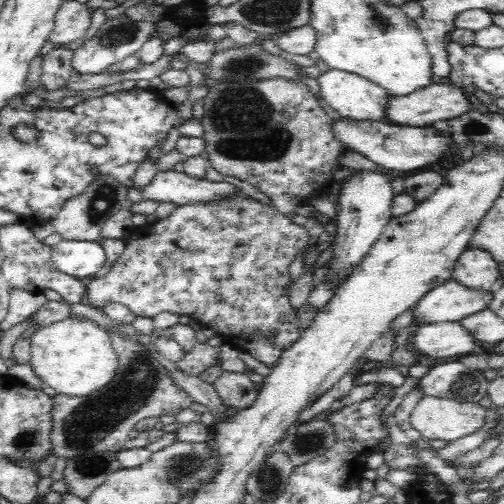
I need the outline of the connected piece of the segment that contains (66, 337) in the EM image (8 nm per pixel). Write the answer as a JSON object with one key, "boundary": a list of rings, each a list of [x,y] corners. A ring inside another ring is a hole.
{"boundary":[[[71,316],[39,328],[31,336],[31,358],[29,364],[45,385],[54,388],[58,395],[88,396],[104,388],[116,376],[118,355],[112,347],[107,330],[94,320],[82,316]]]}

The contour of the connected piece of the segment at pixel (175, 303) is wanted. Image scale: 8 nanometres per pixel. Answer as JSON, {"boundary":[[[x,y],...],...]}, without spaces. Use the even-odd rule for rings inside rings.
{"boundary":[[[237,189],[238,192],[234,196],[222,197],[222,200],[214,202],[196,202],[196,204],[179,205],[168,218],[164,220],[150,223],[150,230],[148,232],[142,232],[140,236],[135,238],[127,237],[128,243],[124,252],[116,258],[114,266],[105,276],[92,277],[83,279],[85,284],[85,296],[84,301],[86,304],[92,307],[96,307],[102,310],[103,306],[106,306],[109,302],[120,302],[126,306],[136,315],[152,319],[156,314],[170,311],[179,315],[187,314],[193,319],[193,323],[198,327],[210,328],[220,336],[225,343],[233,345],[239,351],[248,352],[252,358],[256,358],[260,364],[268,366],[268,368],[274,368],[276,364],[282,358],[284,350],[292,348],[292,344],[296,344],[298,340],[303,336],[308,328],[312,327],[312,324],[316,321],[316,316],[319,316],[322,312],[322,308],[314,307],[308,303],[308,300],[300,308],[300,310],[294,310],[292,304],[290,304],[290,264],[296,260],[296,256],[300,252],[304,252],[312,240],[310,232],[303,226],[296,224],[291,218],[285,216],[282,212],[278,212],[276,208],[272,206],[266,206],[250,196],[246,196],[244,192]]]}

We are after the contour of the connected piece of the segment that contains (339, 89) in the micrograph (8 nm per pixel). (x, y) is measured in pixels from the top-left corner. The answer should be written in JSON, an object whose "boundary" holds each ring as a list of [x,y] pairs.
{"boundary":[[[332,69],[322,73],[317,78],[317,81],[320,88],[320,96],[322,96],[342,118],[348,118],[356,122],[362,122],[362,120],[369,120],[369,122],[382,120],[388,123],[387,110],[390,96],[379,84],[370,82],[370,80],[356,74]]]}

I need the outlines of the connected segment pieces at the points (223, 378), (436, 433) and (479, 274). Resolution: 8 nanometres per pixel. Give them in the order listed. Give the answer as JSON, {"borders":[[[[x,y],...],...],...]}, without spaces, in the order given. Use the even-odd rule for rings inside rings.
{"borders":[[[[224,371],[213,385],[224,403],[232,408],[250,408],[258,398],[259,390],[254,388],[246,372]]],[[[424,395],[424,398],[415,404],[411,412],[410,424],[419,432],[420,438],[426,441],[446,440],[446,442],[452,442],[462,436],[468,436],[468,434],[482,430],[486,424],[486,416],[488,416],[488,409],[480,406],[478,402],[458,402],[450,398]]],[[[480,246],[467,247],[460,254],[451,278],[472,289],[487,291],[500,283],[499,264],[488,250]]]]}

